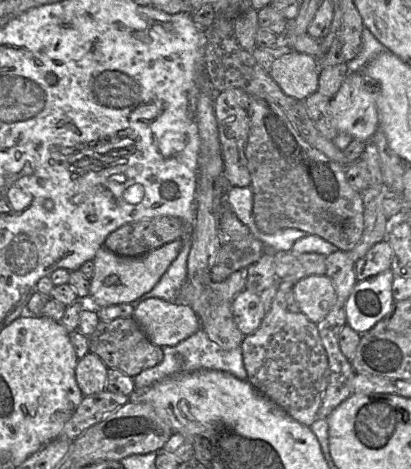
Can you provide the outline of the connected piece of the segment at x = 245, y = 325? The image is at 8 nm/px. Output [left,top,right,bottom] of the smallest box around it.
[231,289,266,336]

